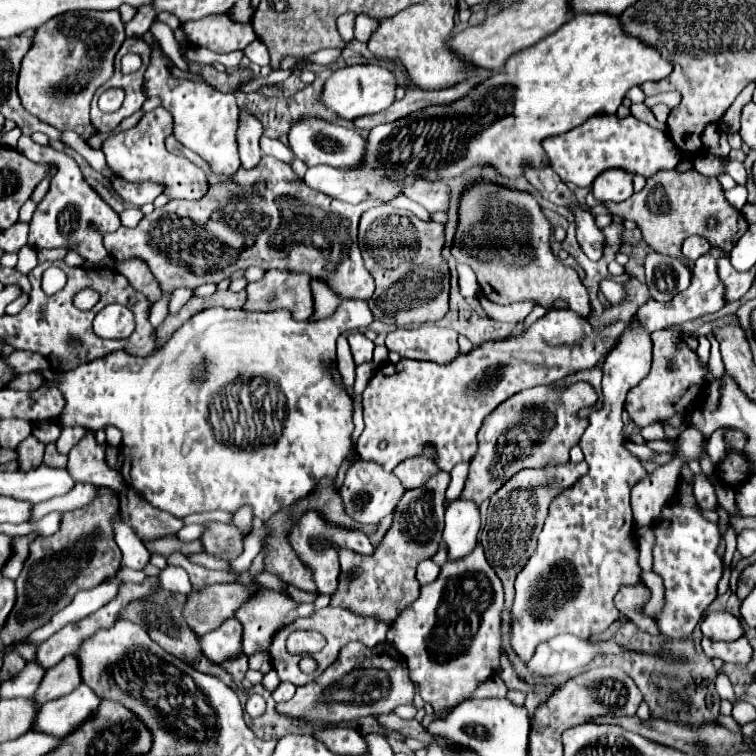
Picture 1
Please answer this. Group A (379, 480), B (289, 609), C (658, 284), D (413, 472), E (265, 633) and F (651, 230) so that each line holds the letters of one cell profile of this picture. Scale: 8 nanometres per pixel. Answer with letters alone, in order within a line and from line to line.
A
B E
C
D
F

